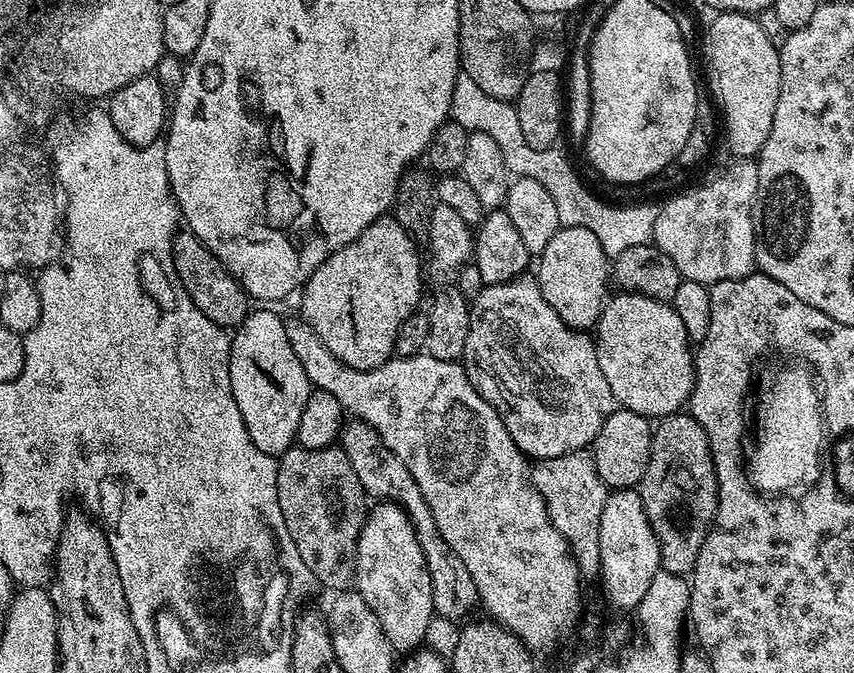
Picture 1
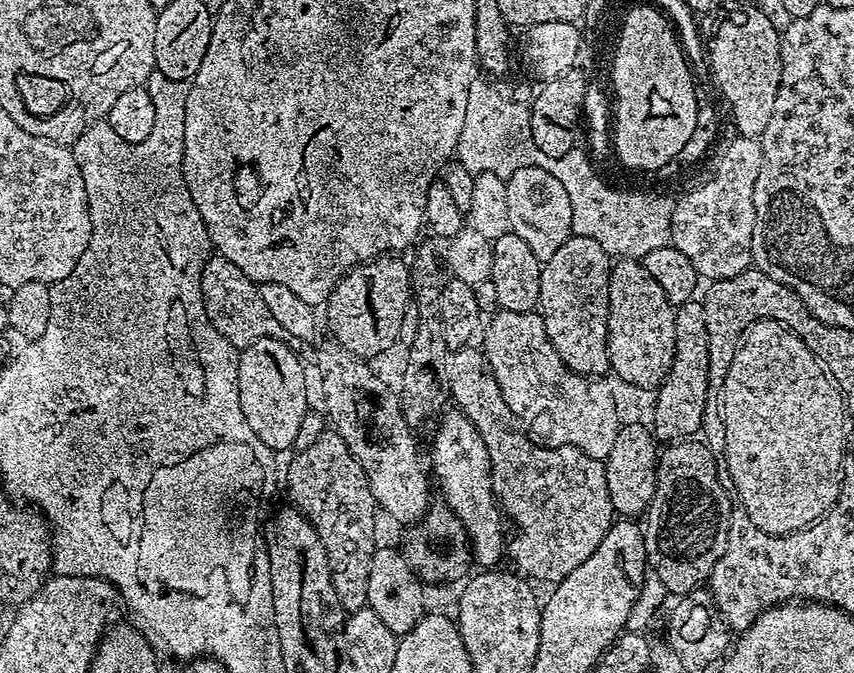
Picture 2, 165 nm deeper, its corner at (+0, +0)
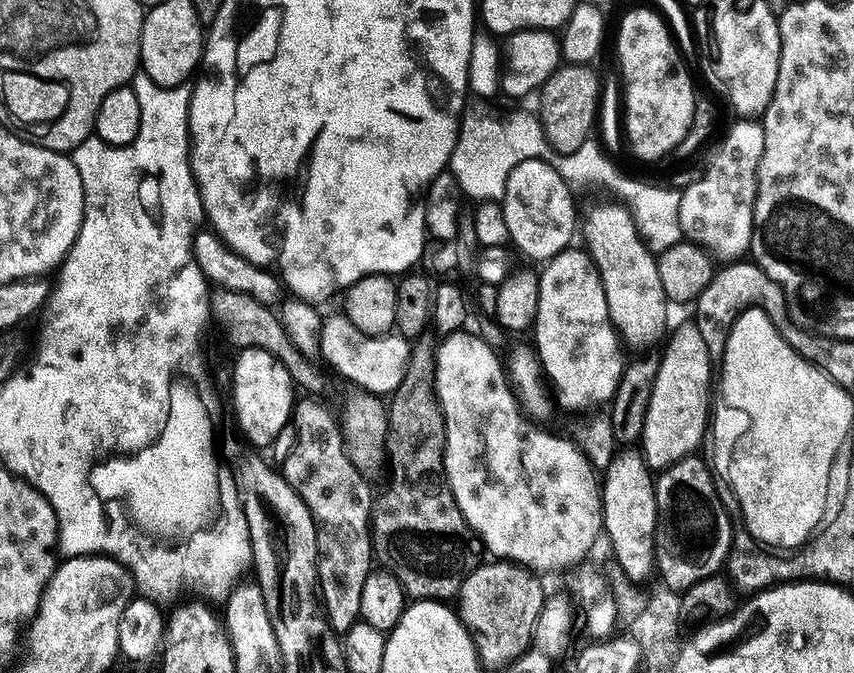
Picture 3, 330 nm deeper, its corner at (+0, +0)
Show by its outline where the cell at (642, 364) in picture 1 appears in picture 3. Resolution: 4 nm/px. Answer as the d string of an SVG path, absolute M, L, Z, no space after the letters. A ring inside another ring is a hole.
M615 203L596 204L585 216L583 213L582 244L602 278L608 313L623 343L644 350L660 335L665 335L664 323L668 320L670 301L662 290L662 278L658 278L657 257L640 236L631 211L623 203Z

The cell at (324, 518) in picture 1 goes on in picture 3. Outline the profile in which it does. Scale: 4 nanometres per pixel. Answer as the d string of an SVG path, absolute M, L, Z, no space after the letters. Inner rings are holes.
M316 398L297 399L290 423L297 430L297 440L290 450L289 457L282 463L284 477L294 486L294 490L306 502L316 520L316 555L318 563L318 595L328 618L328 625L333 632L343 634L349 632L361 619L362 586L368 573L374 568L374 553L372 550L372 533L370 521L374 503L374 491L364 481L365 473L356 468L344 449L344 436L341 432L341 421L337 413L332 413L324 404L319 404Z

